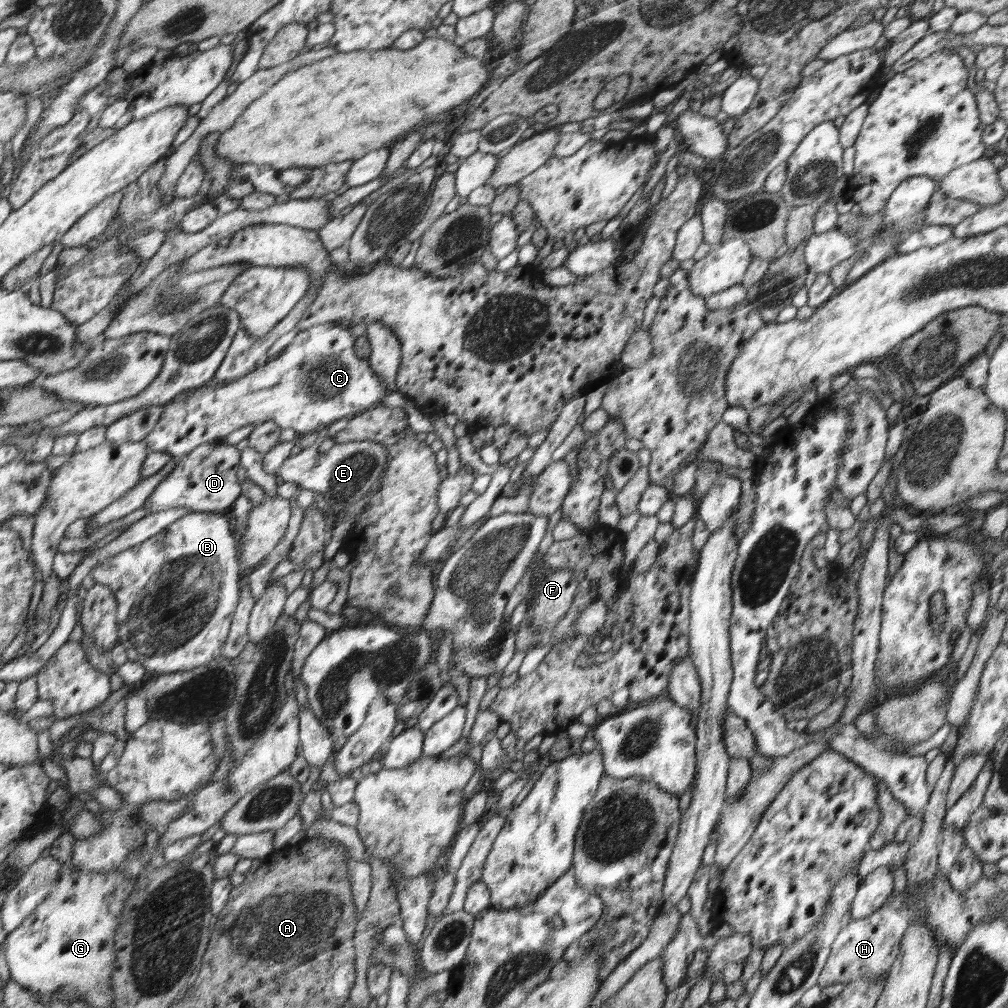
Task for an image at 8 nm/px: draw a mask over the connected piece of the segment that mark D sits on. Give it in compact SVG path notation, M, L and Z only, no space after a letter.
M223 438L205 442L181 456L174 471L160 482L156 490L144 502L148 512L186 507L192 512L227 514L233 502L242 494L237 474L241 452L235 446L223 443Z

